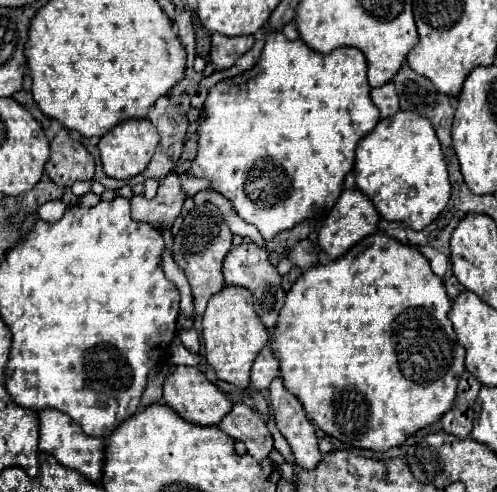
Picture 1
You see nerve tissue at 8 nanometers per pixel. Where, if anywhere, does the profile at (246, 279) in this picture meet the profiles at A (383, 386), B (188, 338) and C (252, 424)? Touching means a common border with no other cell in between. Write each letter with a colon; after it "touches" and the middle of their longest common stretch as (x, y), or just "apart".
A: touches (279, 313)
B: apart
C: apart

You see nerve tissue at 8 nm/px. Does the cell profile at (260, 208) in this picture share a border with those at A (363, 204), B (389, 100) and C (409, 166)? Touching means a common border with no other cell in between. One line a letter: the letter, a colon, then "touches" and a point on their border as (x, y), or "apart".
A: touches (333, 205)
B: touches (374, 103)
C: touches (359, 141)

